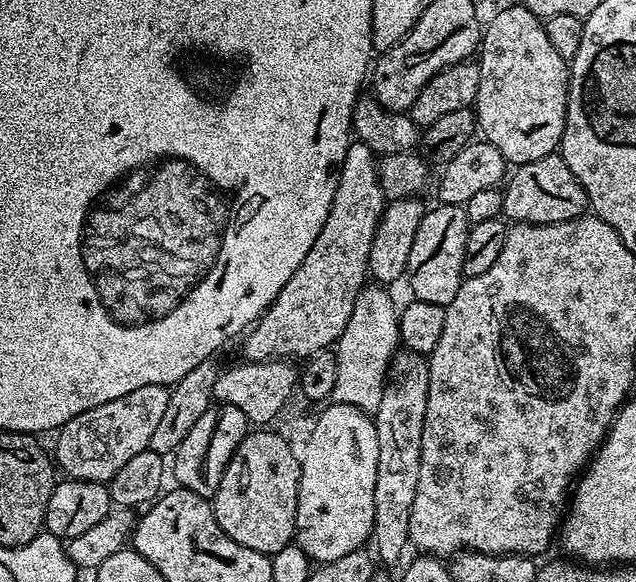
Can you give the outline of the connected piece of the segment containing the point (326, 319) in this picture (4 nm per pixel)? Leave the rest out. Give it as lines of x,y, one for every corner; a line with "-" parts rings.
351,142
338,173
338,188
328,221
324,221
324,229
320,229
320,237
312,241
312,249
308,249
304,261
300,261
300,269
292,273
288,285
280,289
262,318
249,328
246,344
242,347
246,354
243,356
258,361
289,360
291,357
305,361
318,351
337,344
344,333
344,325
348,325
348,317
352,317
358,292
367,286
368,253
387,202
378,180
374,152
368,145

